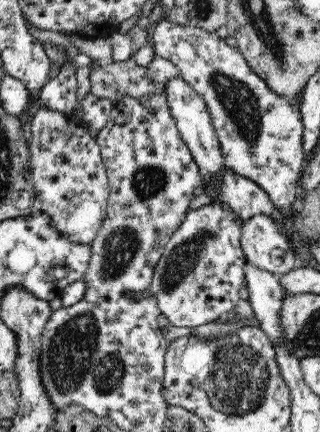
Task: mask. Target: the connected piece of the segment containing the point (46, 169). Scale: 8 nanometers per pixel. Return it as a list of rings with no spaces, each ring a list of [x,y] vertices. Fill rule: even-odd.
[[[42,107],[36,112],[31,124],[32,135],[28,138],[32,163],[29,171],[38,198],[37,209],[46,211],[52,218],[52,226],[62,234],[70,236],[70,240],[76,243],[92,243],[106,217],[110,197],[107,171],[96,138],[85,130],[71,112]]]

